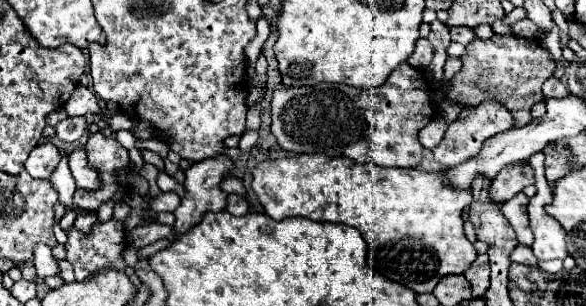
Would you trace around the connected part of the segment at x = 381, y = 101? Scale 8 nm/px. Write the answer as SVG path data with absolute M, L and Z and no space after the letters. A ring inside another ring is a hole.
M405 62L393 74L389 74L383 86L373 90L359 90L345 84L329 84L329 90L327 84L301 88L285 88L281 84L273 92L271 116L271 132L283 150L325 152L327 156L347 156L359 164L371 162L377 166L411 168L421 160L423 152L423 146L417 140L417 132L433 118L433 108L429 104L429 82L425 74L421 74L421 70L415 70Z

